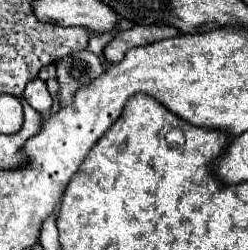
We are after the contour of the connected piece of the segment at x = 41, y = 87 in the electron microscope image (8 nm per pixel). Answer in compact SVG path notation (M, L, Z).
M34 79L34 83L26 85L24 99L32 109L36 109L42 115L46 115L52 107L52 97L50 97L50 93L46 89L46 83L42 79Z

